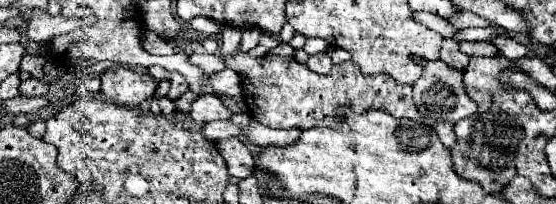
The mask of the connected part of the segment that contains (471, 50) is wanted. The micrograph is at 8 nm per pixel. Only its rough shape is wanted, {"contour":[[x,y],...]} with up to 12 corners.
{"contour":[[460,42],[468,56],[496,56],[492,42]]}

